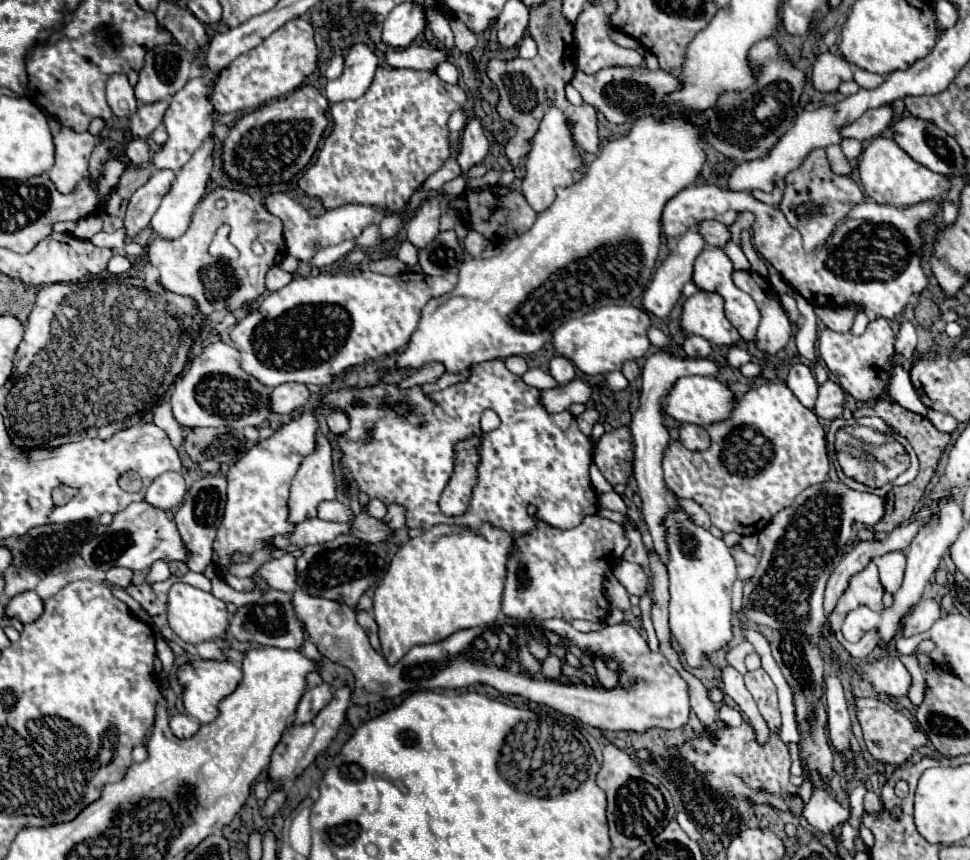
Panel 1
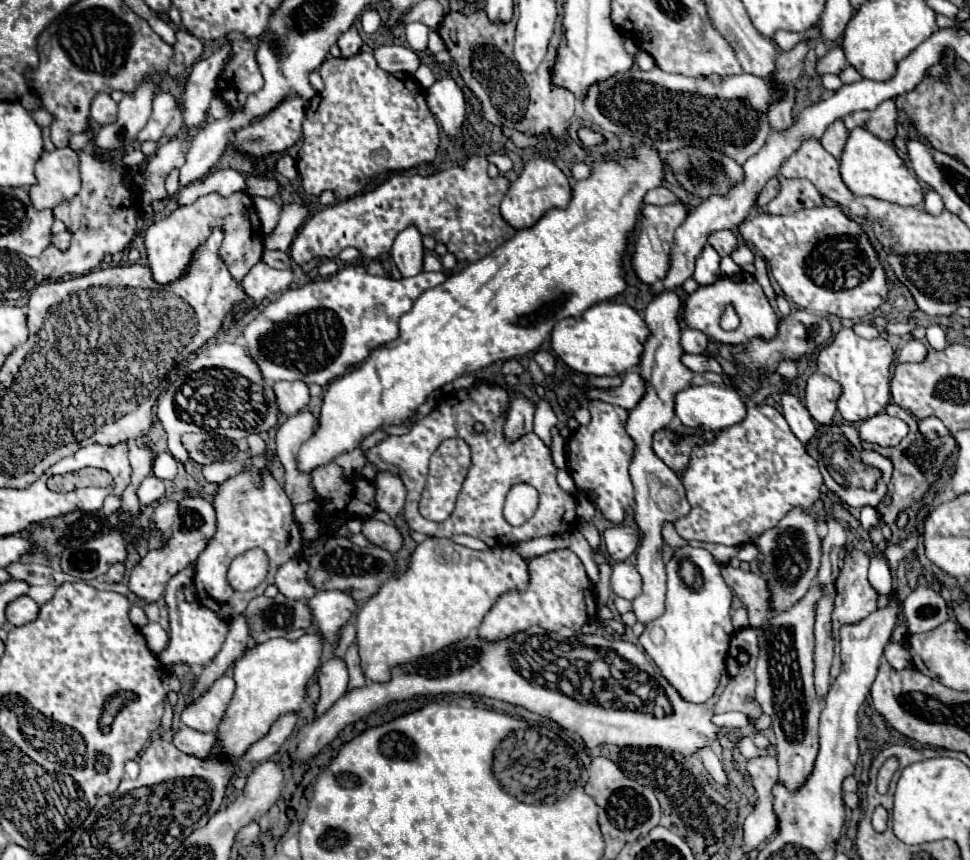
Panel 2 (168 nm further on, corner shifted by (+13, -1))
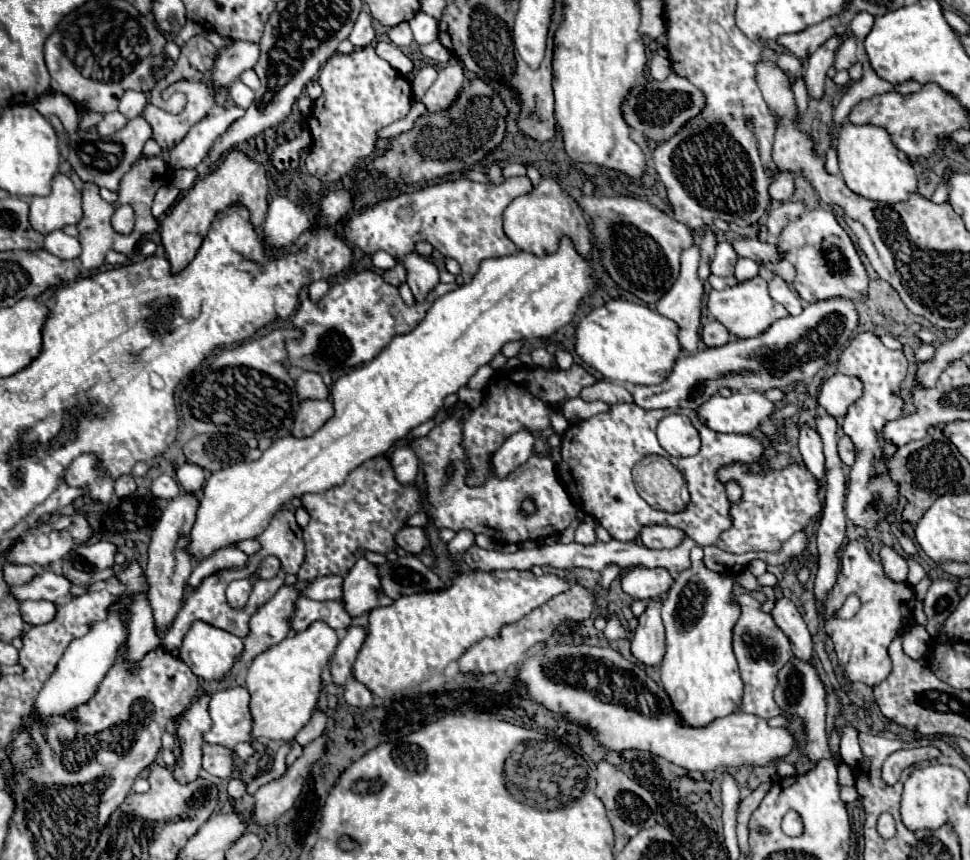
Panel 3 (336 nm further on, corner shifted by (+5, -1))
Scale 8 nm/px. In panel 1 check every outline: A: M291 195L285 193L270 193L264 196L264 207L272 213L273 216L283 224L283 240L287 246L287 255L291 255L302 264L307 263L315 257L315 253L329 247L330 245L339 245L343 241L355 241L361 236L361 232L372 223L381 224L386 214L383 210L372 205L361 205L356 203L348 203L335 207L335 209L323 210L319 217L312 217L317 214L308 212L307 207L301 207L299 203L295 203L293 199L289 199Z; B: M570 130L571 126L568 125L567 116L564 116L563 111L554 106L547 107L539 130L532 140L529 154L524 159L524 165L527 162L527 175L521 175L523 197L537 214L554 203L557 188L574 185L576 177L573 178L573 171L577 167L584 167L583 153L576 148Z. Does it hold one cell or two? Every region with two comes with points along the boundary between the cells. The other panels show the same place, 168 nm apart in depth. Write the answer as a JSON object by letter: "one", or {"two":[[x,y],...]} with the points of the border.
{"A":"one","B":"one"}

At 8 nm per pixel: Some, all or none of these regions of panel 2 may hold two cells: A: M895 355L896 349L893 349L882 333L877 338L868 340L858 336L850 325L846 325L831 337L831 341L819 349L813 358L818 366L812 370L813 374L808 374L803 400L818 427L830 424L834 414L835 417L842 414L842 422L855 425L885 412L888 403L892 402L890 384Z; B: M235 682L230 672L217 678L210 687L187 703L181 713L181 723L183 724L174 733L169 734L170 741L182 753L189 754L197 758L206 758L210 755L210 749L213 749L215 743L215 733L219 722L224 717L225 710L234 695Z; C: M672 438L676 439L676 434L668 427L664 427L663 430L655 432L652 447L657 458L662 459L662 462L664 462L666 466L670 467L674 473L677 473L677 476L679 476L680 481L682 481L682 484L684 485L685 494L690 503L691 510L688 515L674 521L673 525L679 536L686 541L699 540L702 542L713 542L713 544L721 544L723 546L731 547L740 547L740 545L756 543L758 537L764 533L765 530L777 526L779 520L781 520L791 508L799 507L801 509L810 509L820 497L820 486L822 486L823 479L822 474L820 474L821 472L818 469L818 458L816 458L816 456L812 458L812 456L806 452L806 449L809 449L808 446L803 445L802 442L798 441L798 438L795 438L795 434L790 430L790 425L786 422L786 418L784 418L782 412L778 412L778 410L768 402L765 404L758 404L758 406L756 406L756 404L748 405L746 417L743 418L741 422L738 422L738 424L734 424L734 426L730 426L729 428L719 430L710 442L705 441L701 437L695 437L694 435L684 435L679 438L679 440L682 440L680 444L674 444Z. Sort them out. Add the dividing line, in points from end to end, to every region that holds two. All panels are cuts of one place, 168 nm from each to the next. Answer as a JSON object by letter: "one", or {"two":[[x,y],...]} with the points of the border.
{"A":{"two":[[814,369],[828,375],[839,385],[840,392],[836,400],[836,410],[838,413]]},"B":{"two":[[183,725],[200,731],[212,731],[214,733]]},"C":{"two":[[705,442],[696,444],[690,450],[687,464],[677,473]]}}

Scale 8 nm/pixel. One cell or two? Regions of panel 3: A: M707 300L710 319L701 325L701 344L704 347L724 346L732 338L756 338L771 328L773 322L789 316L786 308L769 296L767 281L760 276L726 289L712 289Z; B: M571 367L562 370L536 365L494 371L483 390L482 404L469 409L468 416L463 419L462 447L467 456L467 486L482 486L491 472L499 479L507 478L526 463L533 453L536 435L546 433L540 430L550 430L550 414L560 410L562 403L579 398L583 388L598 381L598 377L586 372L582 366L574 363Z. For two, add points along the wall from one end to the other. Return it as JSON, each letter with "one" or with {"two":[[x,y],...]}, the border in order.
{"A":{"two":[[710,318],[717,319],[729,331],[732,337]]},"B":{"two":[[536,434],[527,429],[521,429],[512,433],[491,456],[490,466],[492,471]]}}

